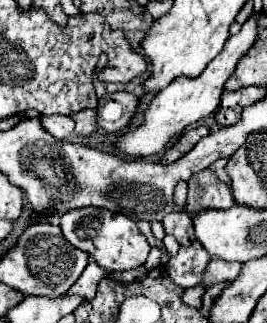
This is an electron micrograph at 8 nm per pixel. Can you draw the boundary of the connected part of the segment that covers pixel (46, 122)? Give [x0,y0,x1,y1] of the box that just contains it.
[40,115,74,139]

